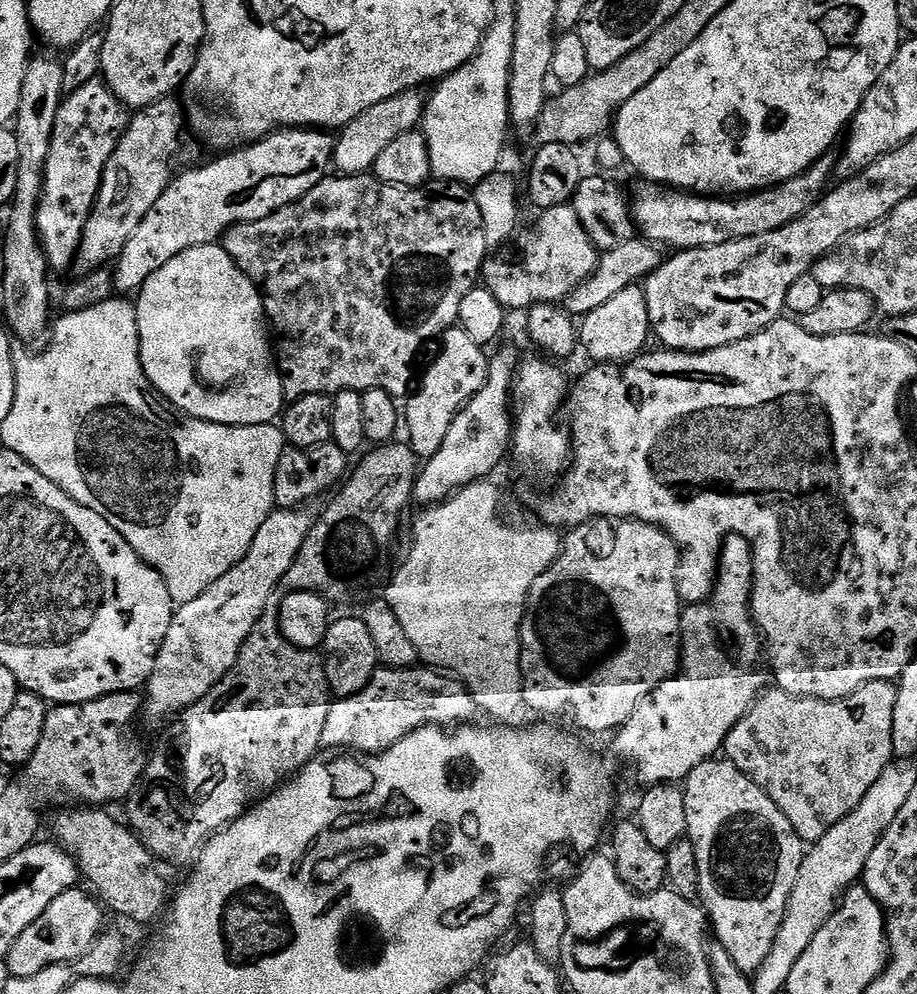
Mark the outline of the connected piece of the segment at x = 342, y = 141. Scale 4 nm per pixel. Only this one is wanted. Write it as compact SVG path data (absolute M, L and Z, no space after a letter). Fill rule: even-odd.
M420 90L403 92L394 98L386 98L386 102L378 102L378 106L370 106L358 118L345 124L342 131L335 137L334 168L337 173L346 176L363 176L375 169L378 154L394 142L403 132L411 132L421 123L426 103L425 93Z

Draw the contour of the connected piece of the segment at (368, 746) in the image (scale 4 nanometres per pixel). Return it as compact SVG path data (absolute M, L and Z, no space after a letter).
M380 666L358 694L331 701L326 727L322 730L322 745L325 749L344 748L340 750L352 754L379 754L419 728L439 726L448 730L453 726L468 726L475 716L478 716L477 706L459 679L431 666Z

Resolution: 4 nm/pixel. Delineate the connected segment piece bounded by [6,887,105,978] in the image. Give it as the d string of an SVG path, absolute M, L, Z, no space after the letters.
M75 887L54 898L54 902L46 906L46 914L42 914L42 918L38 918L38 922L34 922L34 926L26 929L22 938L14 942L6 957L12 976L30 978L30 974L38 974L38 970L46 970L52 964L72 964L91 952L92 945L102 935L100 927L104 924L105 913L87 891L80 891L79 887Z

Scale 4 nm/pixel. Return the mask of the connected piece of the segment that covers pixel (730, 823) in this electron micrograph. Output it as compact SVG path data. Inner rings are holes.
M713 758L701 762L689 774L687 780L683 781L682 789L686 804L686 822L688 823L686 836L696 851L698 878L700 879L699 899L706 909L711 931L712 928L716 931L714 933L715 939L720 940L722 946L726 946L726 954L730 954L730 958L734 958L734 962L738 962L738 966L742 971L749 974L755 973L756 969L760 967L760 963L764 961L764 956L770 950L770 946L776 941L776 935L780 929L780 923L790 898L790 890L794 886L794 878L798 878L798 870L804 861L805 841L800 840L798 834L794 834L790 822L786 822L786 814L782 814L782 810L778 810L778 806L774 806L774 802L770 802L767 794L757 784L750 782L750 778L746 778L746 774L742 774L742 770L738 770L738 766L734 766L726 758Z

